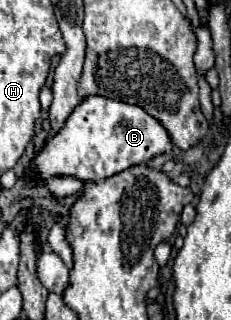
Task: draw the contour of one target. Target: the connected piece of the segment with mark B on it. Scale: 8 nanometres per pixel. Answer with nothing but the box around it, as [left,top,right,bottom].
[24,96,172,182]

